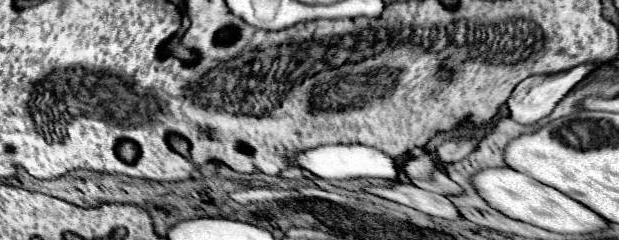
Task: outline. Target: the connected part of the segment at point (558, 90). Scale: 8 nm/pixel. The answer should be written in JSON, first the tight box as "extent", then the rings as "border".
{"extent":[507,63,597,125],"border":[[[583,63],[579,67],[555,75],[523,79],[507,99],[511,119],[523,125],[531,125],[547,117],[555,109],[555,105],[595,67],[597,67],[595,63]]]}

